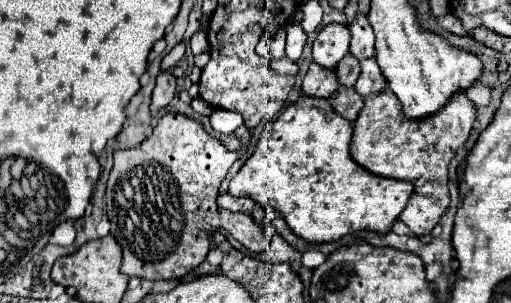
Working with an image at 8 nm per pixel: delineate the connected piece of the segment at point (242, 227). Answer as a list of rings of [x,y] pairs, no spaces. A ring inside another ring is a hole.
[[[164,114],[158,120],[150,138],[146,138],[142,144],[134,148],[114,152],[114,168],[110,172],[106,188],[106,214],[112,222],[110,234],[118,240],[118,244],[124,250],[124,274],[146,280],[182,278],[206,260],[208,236],[218,228],[234,232],[234,238],[250,252],[268,250],[268,238],[250,214],[232,214],[216,204],[220,182],[224,180],[226,172],[236,162],[236,158],[238,154],[226,150],[226,146],[218,138],[210,136],[198,120],[192,120],[184,114]]]

